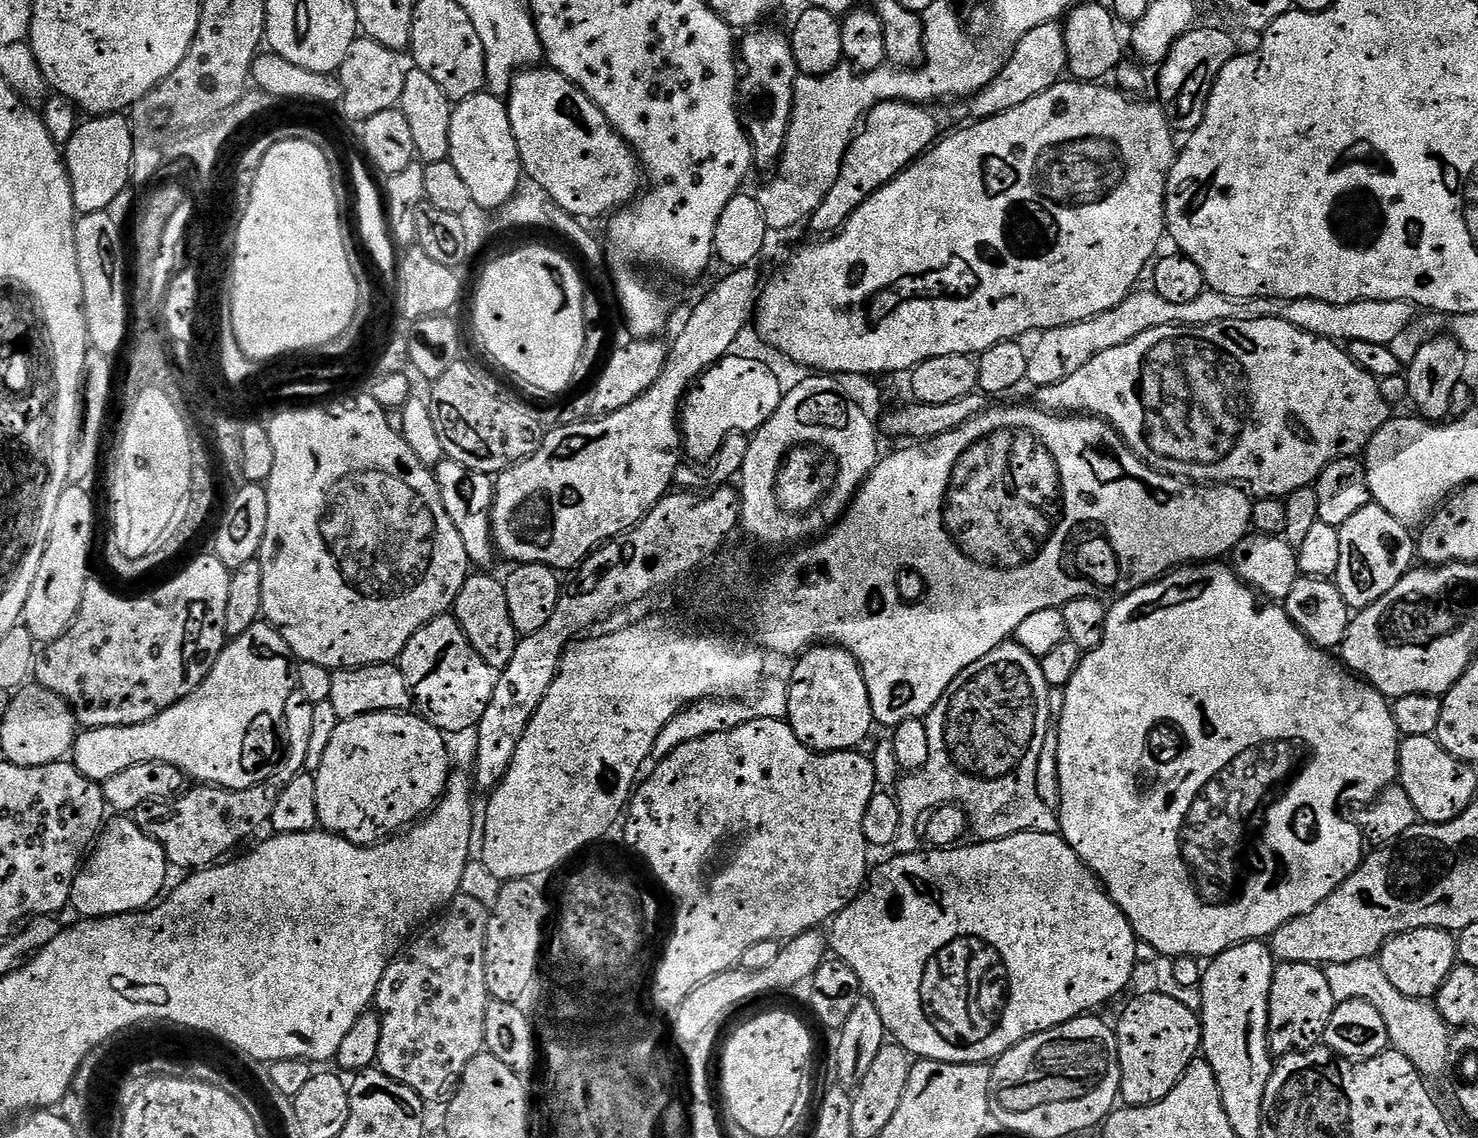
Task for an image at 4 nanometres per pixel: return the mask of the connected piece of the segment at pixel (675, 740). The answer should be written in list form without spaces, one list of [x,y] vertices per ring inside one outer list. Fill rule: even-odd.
[[[769,677],[763,681],[759,690],[749,697],[735,700],[704,700],[693,703],[675,716],[658,736],[654,744],[652,756],[661,760],[669,756],[678,746],[688,741],[696,741],[700,737],[722,733],[726,730],[736,729],[748,721],[758,718],[774,718],[783,720],[787,717],[789,708],[789,683],[784,679]]]

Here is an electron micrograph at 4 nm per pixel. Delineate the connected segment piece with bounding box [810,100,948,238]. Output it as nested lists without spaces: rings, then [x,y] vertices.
[[[887,100],[869,110],[857,131],[856,137],[852,139],[852,145],[846,150],[836,185],[828,191],[826,198],[818,206],[818,210],[812,212],[810,225],[812,224],[812,232],[816,235],[813,237],[835,236],[844,227],[844,223],[850,218],[850,214],[854,214],[854,210],[858,210],[858,206],[862,206],[862,202],[866,202],[868,196],[872,196],[882,186],[889,184],[900,172],[905,172],[933,144],[941,139],[940,120],[946,119],[948,112],[944,106],[937,108],[940,109],[935,112],[935,107],[927,104],[911,104],[908,100]]]

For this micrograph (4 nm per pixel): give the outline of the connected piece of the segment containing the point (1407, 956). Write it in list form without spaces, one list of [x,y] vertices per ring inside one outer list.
[[[1437,928],[1404,932],[1388,941],[1378,953],[1378,962],[1394,990],[1412,1000],[1431,1001],[1458,964],[1458,940],[1453,933]]]

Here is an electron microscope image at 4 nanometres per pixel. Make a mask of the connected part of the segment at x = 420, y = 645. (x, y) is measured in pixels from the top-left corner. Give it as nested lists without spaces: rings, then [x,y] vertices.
[[[452,614],[434,618],[422,626],[422,630],[406,642],[398,667],[406,678],[406,686],[410,686],[415,711],[445,734],[471,733],[479,725],[486,706],[492,701],[498,675],[497,669],[482,662],[478,650],[470,646],[462,626]]]

